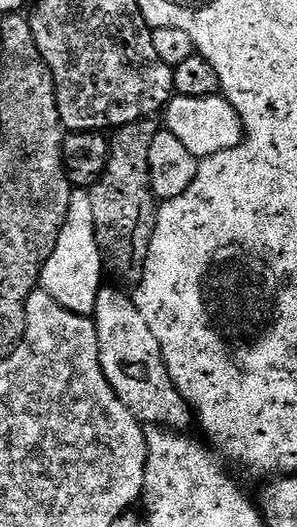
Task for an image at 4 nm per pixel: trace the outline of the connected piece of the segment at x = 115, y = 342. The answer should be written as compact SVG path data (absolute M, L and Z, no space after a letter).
M101 288L96 300L96 339L102 371L114 387L118 399L130 407L130 411L145 426L161 426L171 431L188 431L194 425L191 405L185 401L178 387L172 382L170 371L164 362L158 339L138 311L135 300L120 289Z

